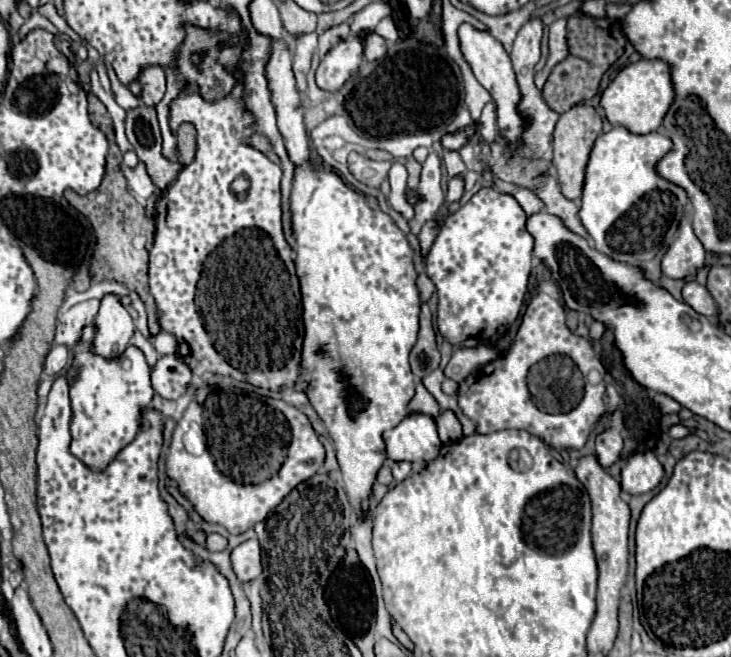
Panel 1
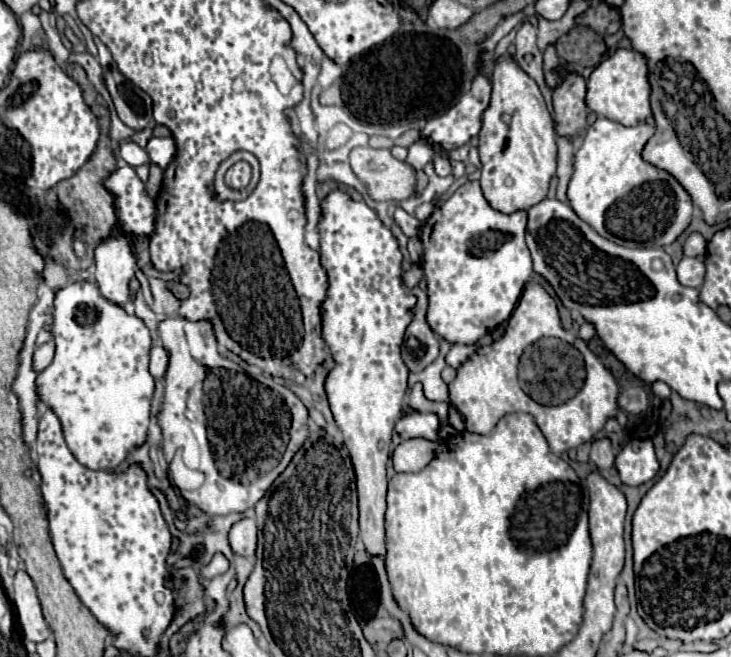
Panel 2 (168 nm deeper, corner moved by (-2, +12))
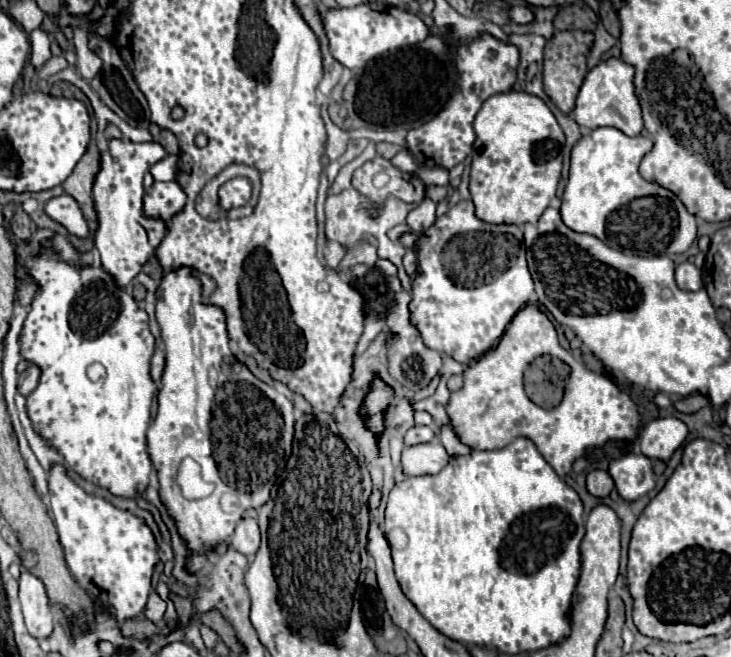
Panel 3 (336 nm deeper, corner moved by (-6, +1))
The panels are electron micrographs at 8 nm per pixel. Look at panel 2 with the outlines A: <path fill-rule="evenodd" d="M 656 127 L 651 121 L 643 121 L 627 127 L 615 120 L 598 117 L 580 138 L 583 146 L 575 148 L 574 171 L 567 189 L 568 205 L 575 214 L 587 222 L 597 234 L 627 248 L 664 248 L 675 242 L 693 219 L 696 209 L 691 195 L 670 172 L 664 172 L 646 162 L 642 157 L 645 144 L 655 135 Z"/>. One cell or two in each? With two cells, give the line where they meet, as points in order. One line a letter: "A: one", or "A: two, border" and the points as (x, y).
A: one

